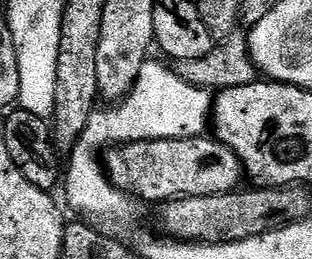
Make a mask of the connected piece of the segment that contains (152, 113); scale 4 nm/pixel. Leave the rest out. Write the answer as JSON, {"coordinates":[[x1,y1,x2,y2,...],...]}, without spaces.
{"coordinates":[[153,61,144,62,144,64,142,65,142,69,138,73,138,81,132,86,132,91,127,97,119,100,119,102,117,102,115,105,105,106,108,107,105,109,105,111,104,108,97,110,96,114,93,115,90,122,88,122,88,130,83,140,77,143,76,146,72,148,70,152,70,158,72,158,72,160,70,160,69,163,67,160,66,170,63,172,62,175,62,191,65,191,65,193,68,194,69,205,72,206,78,214,80,214,77,216,83,217,85,220,91,221,93,224,99,225,101,228,110,229,111,234,116,237,123,236,123,231,130,230,131,227,139,221,141,204,137,202,137,200,133,198,133,196,127,195,124,191,118,190,118,188,116,188,115,185,110,182,104,170,104,165,102,162,102,152,113,145,119,145,122,143,133,143,134,141,150,141,151,139,192,139,195,135,204,135,206,131,206,129,204,129,204,126,206,128,209,126,210,116,212,114,212,104,214,102,214,99,213,96,209,94,209,92,198,89,197,87,195,87,194,85,190,85,186,81,182,81,182,77,178,77,175,73,175,70,173,70,171,66,163,67,163,65,160,63,152,62]]}

